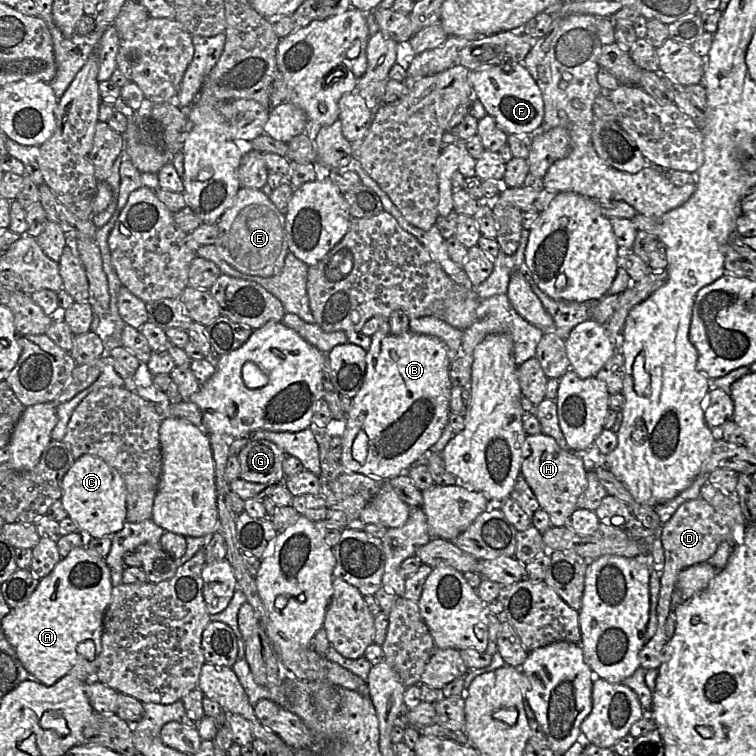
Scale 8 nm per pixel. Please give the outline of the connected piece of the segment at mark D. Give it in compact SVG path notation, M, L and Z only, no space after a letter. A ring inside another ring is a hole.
M730 493L718 506L712 506L700 497L688 500L682 503L670 520L661 527L658 534L661 536L664 547L665 566L660 580L661 588L657 607L658 628L655 636L646 642L639 652L640 666L643 669L658 669L662 663L664 647L667 643L665 624L671 614L672 594L676 587L678 574L687 567L707 562L724 541L731 541L734 544L741 543L745 527L746 520L736 493Z

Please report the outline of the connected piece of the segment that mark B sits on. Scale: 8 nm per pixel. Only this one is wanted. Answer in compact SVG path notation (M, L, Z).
M411 331L402 335L375 332L366 353L363 384L345 420L341 465L387 481L420 463L449 423L450 366L450 351L437 337Z

